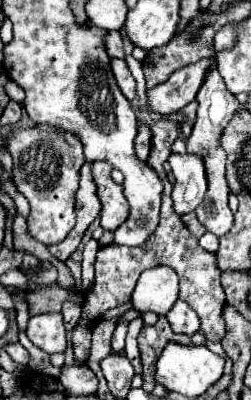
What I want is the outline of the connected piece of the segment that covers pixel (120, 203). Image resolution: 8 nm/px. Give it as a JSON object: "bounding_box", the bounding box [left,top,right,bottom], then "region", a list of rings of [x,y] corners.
{"bounding_box":[93,161,129,231],"region":[[[105,161],[93,163],[93,179],[97,183],[97,193],[103,203],[101,227],[105,231],[115,231],[129,217],[129,203],[123,195],[123,187],[111,179],[113,165]]]}

